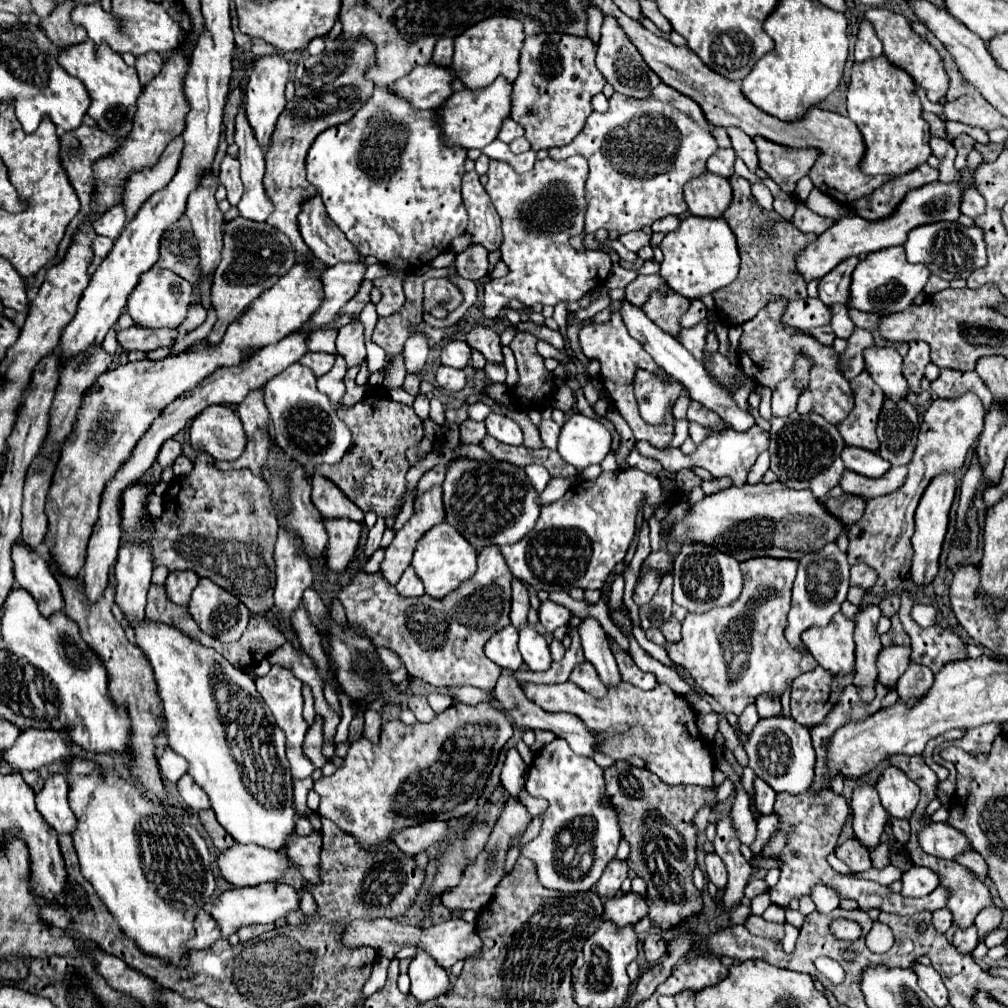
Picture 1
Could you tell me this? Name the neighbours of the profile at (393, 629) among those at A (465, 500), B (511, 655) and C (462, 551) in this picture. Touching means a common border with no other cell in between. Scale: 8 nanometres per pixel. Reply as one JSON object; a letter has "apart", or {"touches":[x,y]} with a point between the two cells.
{"A":{"touches":[489,545]},"B":{"touches":[486,643]},"C":{"touches":[459,584]}}

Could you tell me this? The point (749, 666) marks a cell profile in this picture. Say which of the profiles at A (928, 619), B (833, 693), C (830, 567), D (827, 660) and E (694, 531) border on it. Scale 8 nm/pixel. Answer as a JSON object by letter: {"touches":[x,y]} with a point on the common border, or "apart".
{"A":"apart","B":{"touches":[803,672]},"C":{"touches":[788,613]},"D":{"touches":[814,658]},"E":{"touches":[771,557]}}

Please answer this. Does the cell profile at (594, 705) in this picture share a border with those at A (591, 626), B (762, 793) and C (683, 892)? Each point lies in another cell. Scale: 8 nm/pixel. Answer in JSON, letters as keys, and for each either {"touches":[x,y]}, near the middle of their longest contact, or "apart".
{"A":{"touches":[616,685]},"B":"apart","C":{"touches":[675,784]}}

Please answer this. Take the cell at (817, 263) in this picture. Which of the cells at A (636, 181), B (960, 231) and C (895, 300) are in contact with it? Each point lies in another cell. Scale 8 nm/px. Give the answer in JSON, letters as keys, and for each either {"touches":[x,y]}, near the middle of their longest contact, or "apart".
{"A":"apart","B":{"touches":[927,223]},"C":{"touches":[883,248]}}

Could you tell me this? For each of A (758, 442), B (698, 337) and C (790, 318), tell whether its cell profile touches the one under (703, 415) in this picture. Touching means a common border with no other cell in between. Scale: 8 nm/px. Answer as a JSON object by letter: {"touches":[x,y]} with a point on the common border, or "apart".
{"A":{"touches":[719,430]},"B":"apart","C":"apart"}

